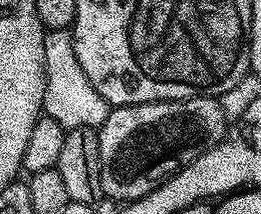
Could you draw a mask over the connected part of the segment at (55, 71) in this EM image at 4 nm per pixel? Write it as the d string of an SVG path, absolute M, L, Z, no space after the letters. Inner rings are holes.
M54 29L44 34L44 107L43 116L57 121L66 131L78 127L99 130L110 112L108 100L86 79L78 55L74 55L74 39L66 29Z

